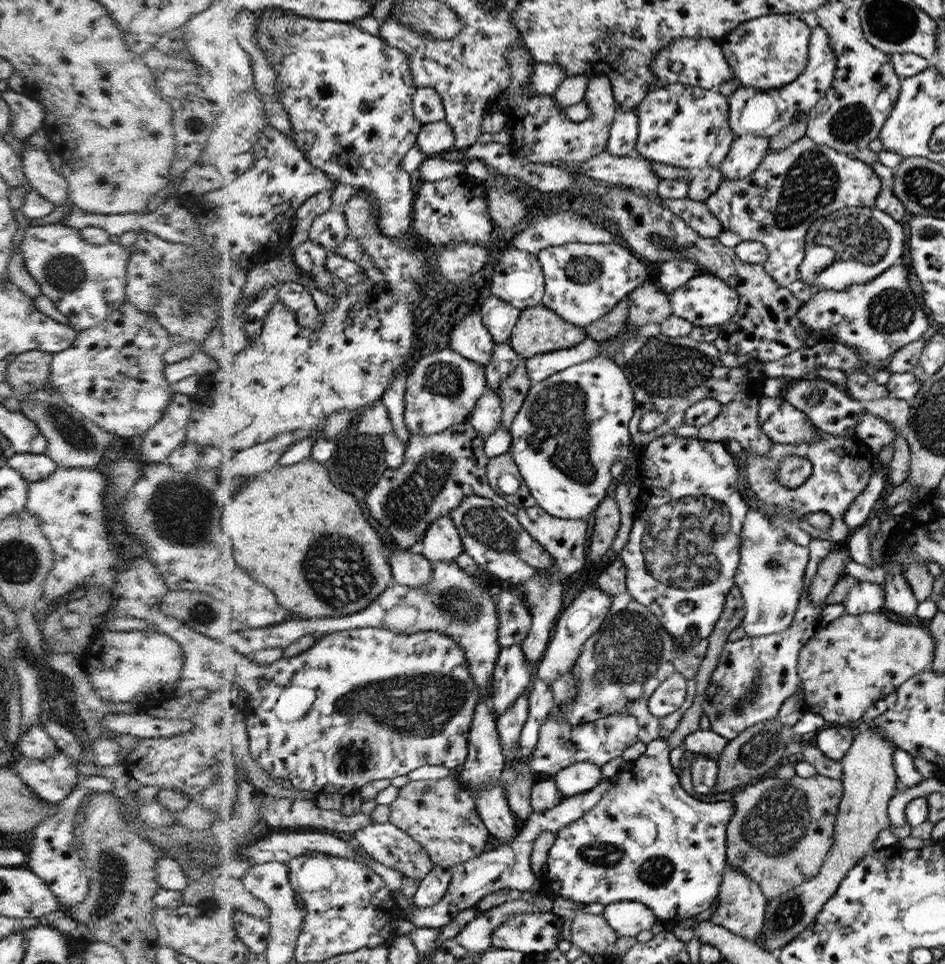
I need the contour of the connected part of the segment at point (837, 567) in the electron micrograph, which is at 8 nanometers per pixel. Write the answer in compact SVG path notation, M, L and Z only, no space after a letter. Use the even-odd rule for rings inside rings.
M848 547L840 548L821 563L817 575L814 576L810 587L808 587L808 597L811 598L813 603L824 602L840 581L840 577L846 574L844 570L846 561L851 560L848 551Z

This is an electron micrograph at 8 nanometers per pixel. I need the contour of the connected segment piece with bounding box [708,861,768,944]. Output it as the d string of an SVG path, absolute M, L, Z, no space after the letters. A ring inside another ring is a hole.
M727 861L727 865L723 870L723 879L720 885L719 895L715 900L720 901L720 905L718 905L716 913L708 921L712 921L714 924L731 930L736 936L758 944L757 940L763 934L763 928L765 929L767 919L766 906L768 901L758 884L750 880L743 872L730 866Z

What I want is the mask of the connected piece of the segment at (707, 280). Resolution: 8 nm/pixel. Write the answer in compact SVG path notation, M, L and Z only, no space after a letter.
M698 273L688 283L668 294L673 315L685 318L695 326L714 326L728 323L737 314L740 294L730 288L721 277L709 273Z

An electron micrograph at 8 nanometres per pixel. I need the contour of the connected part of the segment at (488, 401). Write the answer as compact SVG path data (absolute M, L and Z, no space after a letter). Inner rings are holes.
M489 390L481 396L469 421L481 433L481 436L487 437L502 426L501 416L503 414L504 406L501 404L501 397L493 390Z

